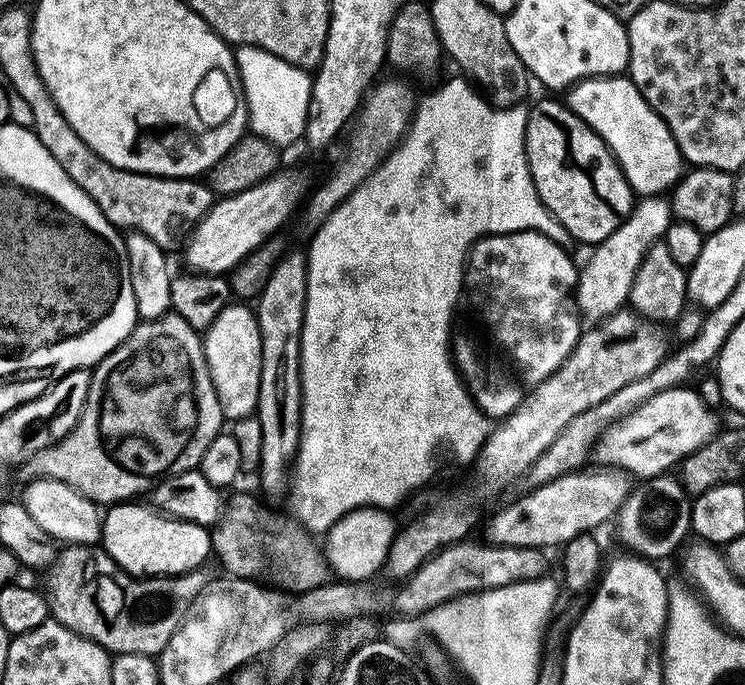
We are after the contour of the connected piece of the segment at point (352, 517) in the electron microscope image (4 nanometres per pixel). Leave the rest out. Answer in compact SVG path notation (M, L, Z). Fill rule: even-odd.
M356 508L328 529L322 547L329 569L335 577L344 582L362 582L371 579L379 568L381 571L388 558L389 546L398 531L398 525L391 516L383 508Z

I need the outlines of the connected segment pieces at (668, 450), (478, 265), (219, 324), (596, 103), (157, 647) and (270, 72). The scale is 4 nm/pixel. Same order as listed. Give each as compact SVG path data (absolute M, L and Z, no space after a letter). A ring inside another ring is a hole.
M695 387L662 390L601 434L594 447L595 463L622 468L629 476L641 481L663 476L712 440L718 431L716 415L717 409L706 406Z
M540 232L483 236L468 251L467 291L472 291L472 300L489 334L500 343L501 350L512 359L511 367L528 386L550 378L580 341L582 316L574 295L578 264L564 252L561 245Z
M244 302L228 303L222 314L218 314L218 318L214 318L214 322L210 322L210 326L203 329L202 339L206 366L210 370L210 378L214 382L214 390L225 421L244 420L247 416L249 419L258 406L258 386L262 382L262 334L258 334L255 311Z
M627 75L592 76L566 92L568 109L600 135L637 197L658 196L676 187L686 168L670 130Z
M74 544L59 549L56 561L47 569L50 597L50 616L62 626L74 630L82 638L94 641L110 654L142 654L155 657L170 642L174 630L182 626L198 597L210 583L210 576L204 570L185 572L182 576L158 576L137 578L123 572L100 546Z
M237 47L234 52L236 68L240 71L240 87L248 105L248 128L255 135L283 146L299 141L304 135L308 107L312 97L312 76L261 48Z

